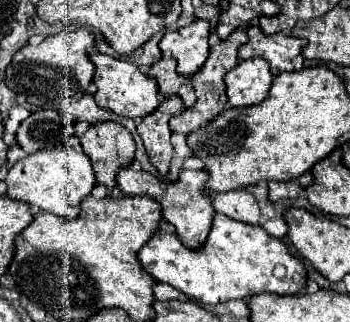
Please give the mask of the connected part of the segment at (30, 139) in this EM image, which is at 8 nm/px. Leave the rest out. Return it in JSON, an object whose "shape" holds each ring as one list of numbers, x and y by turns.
{"shape":[[38,110,20,124,16,140,26,154,32,154,42,148,66,144,66,140,72,134,74,134,72,116,60,114,56,110]]}

